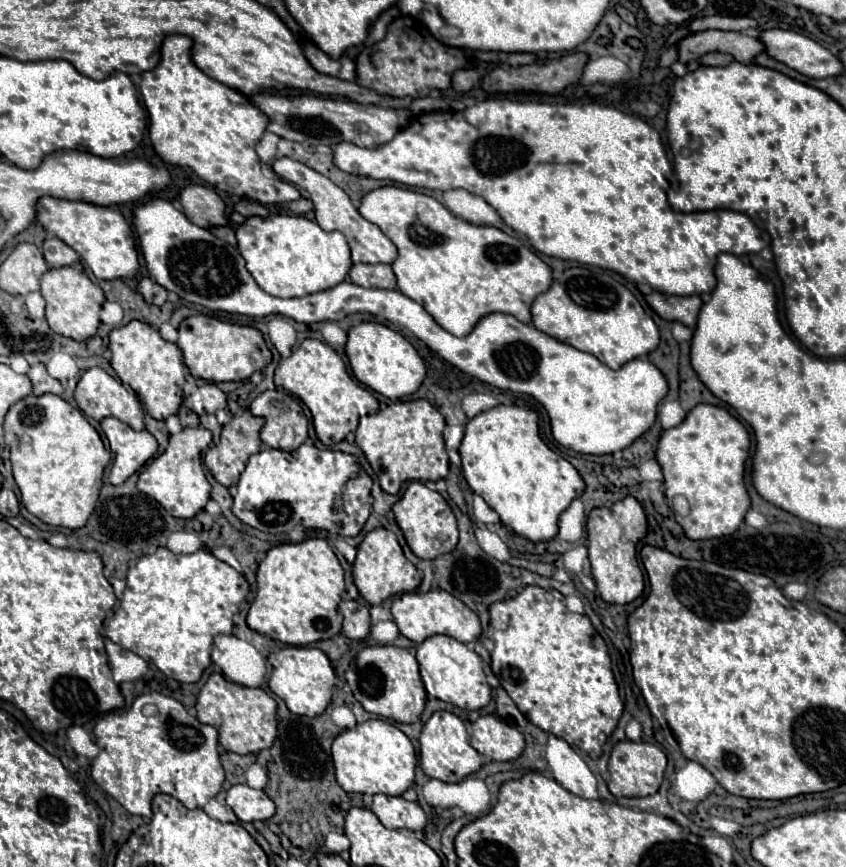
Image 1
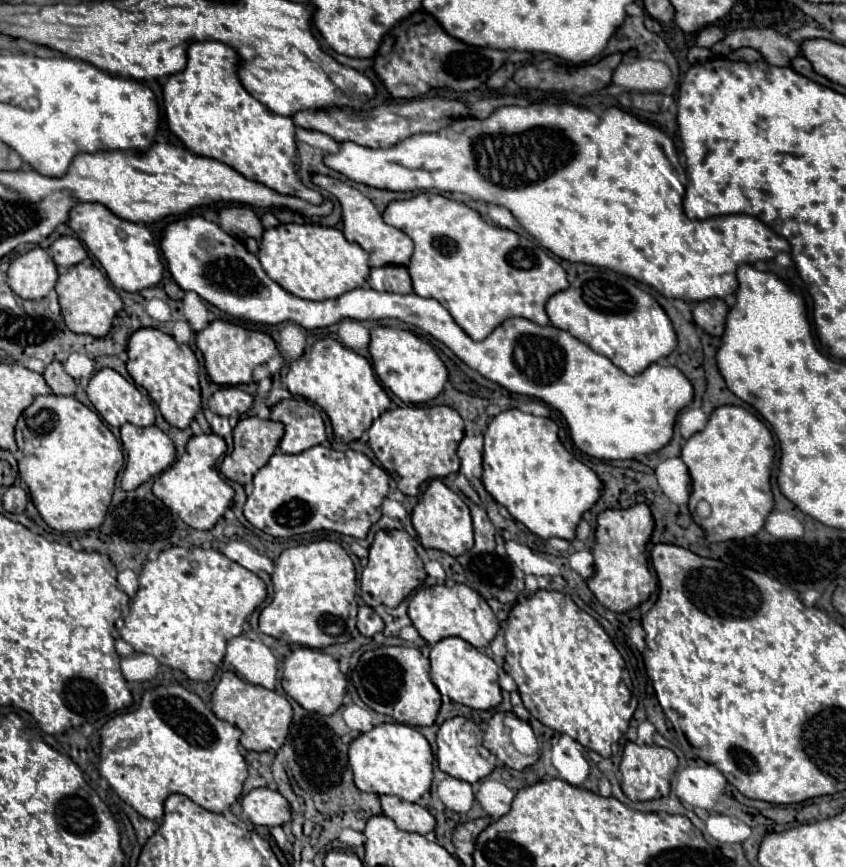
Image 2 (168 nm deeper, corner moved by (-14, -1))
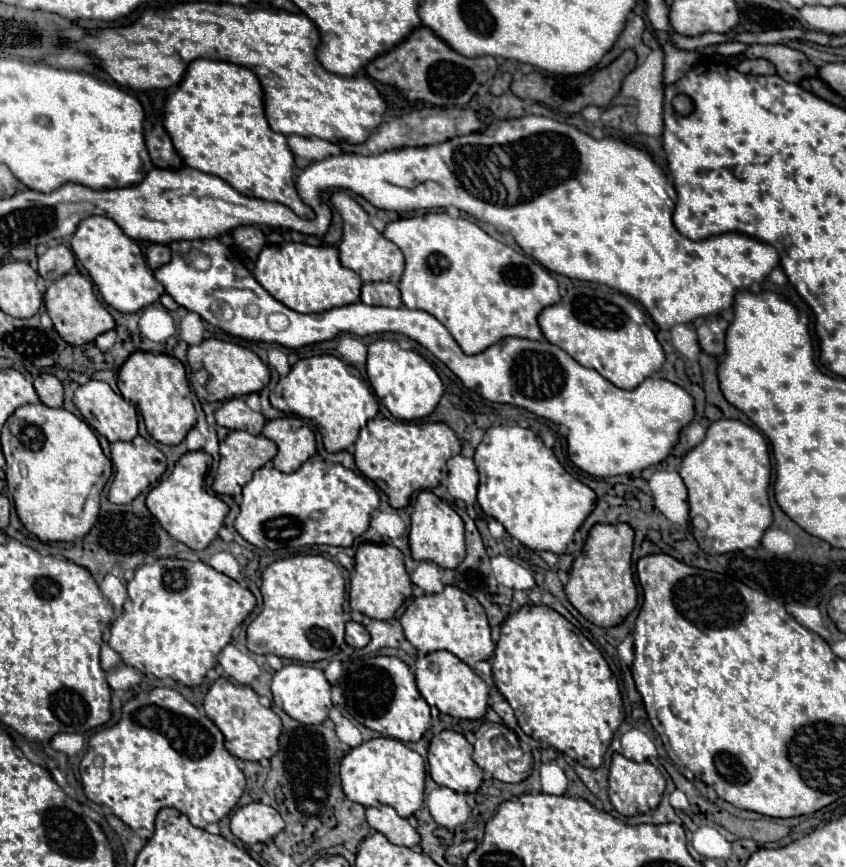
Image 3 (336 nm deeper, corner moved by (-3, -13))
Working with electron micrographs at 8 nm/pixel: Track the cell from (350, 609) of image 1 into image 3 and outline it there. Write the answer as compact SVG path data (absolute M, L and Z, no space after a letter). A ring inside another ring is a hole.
M347 622L347 626L345 626L345 642L349 644L349 646L353 646L353 648L363 648L363 646L367 646L369 644L369 640L371 640L371 636L369 636L369 632L361 626L361 624L357 624L357 622Z

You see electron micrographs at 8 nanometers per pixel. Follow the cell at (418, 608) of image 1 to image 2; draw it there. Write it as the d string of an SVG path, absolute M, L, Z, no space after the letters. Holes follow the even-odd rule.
M456 584L452 588L446 588L446 586L420 588L414 594L414 598L410 600L408 616L414 624L414 628L418 630L418 634L430 646L434 646L442 638L458 636L476 648L486 648L500 628L498 620L496 620L494 612L490 610L490 606L486 604L486 600L478 592L468 588L466 584Z

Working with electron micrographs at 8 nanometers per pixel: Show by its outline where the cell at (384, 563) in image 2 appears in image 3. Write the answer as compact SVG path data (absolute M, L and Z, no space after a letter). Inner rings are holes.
M359 544L355 554L355 572L351 576L349 602L351 608L375 618L375 620L391 620L391 616L411 598L411 578L403 564L403 554L389 544Z

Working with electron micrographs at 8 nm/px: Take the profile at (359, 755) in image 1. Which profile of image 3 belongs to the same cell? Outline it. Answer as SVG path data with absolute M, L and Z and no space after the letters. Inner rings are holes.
M373 738L353 748L339 768L341 786L349 800L361 806L391 806L399 816L409 818L423 806L425 792L425 760L403 742L393 738Z

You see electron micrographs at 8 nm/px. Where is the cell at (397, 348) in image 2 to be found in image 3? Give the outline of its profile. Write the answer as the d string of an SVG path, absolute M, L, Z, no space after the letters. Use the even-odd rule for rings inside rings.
M375 340L369 344L367 376L387 410L397 420L419 420L429 416L443 396L443 382L431 364L413 350L403 350L395 340Z

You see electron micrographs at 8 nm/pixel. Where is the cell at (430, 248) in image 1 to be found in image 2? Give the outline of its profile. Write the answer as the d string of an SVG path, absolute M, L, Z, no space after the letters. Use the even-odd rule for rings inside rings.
M422 192L408 200L390 202L382 218L386 224L402 230L414 242L414 254L408 266L414 292L418 296L438 300L454 316L454 322L472 340L484 340L498 324L502 324L502 320L512 316L522 316L540 326L546 326L548 324L548 316L544 312L546 300L552 294L568 288L564 268L556 260L552 260L542 248L528 246L528 242L520 238L516 232L484 222L478 212L442 194Z

